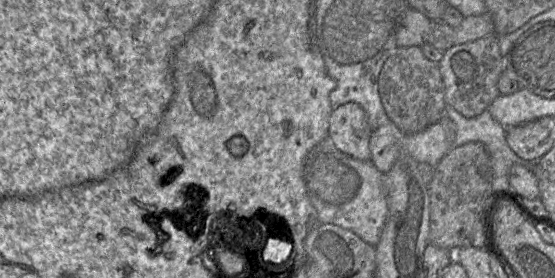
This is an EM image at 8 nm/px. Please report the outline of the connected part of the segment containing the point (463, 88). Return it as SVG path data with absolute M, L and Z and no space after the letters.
M495 33L464 44L453 45L444 51L438 65L444 85L445 103L466 118L480 115L499 95L497 83L504 70L504 60Z

